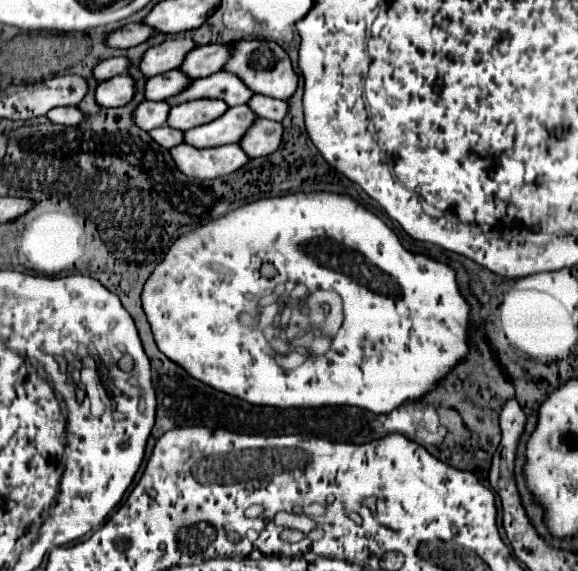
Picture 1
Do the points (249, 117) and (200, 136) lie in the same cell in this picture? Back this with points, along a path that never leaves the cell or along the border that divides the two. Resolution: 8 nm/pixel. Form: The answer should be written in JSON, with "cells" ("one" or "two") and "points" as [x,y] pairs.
{"cells":"one","points":[[224,124]]}

